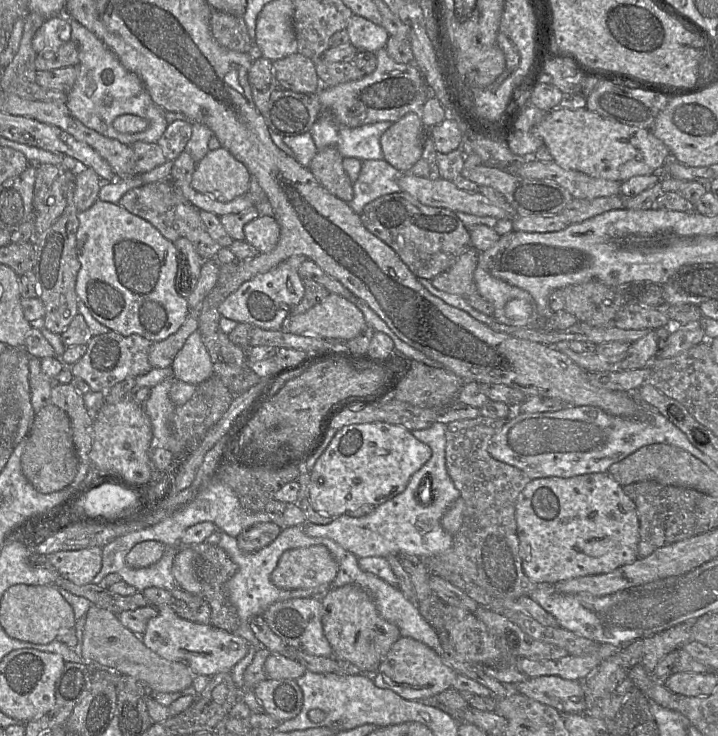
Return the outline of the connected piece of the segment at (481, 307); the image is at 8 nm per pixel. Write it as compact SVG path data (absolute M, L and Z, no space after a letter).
M473 247L469 248L448 270L434 277L431 282L438 290L462 296L474 309L493 316L494 305L480 296L474 281L478 254Z

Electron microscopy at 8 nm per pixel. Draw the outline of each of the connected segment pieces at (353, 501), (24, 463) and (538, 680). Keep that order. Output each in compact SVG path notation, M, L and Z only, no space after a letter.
M379 421L345 426L336 432L313 466L309 483L312 506L316 511L333 519L363 505L377 507L402 493L411 476L431 458L431 455L431 448L416 439L403 426Z
M49 404L35 413L21 457L21 471L41 493L52 493L70 485L74 480L78 460L73 444L71 422L65 411Z
M559 676L528 678L516 684L503 684L509 693L520 693L561 713L584 713L586 695L582 680L566 680Z

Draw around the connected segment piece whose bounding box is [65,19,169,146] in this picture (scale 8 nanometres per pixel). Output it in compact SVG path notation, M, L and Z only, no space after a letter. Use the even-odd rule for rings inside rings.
M69 19L69 21L70 40L77 42L79 47L78 76L72 89L67 93L65 102L71 114L86 127L125 145L131 146L139 141L157 143L169 125L166 120L166 111L153 102L139 76L128 71L100 39L75 19ZM106 95L113 98L110 105L105 105L103 102ZM125 114L145 118L149 122L148 128L133 134L116 131L113 121Z

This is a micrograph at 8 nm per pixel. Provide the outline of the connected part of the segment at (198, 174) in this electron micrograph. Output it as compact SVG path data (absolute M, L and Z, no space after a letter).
M210 150L196 163L191 187L216 201L227 203L249 192L251 173L228 150Z

